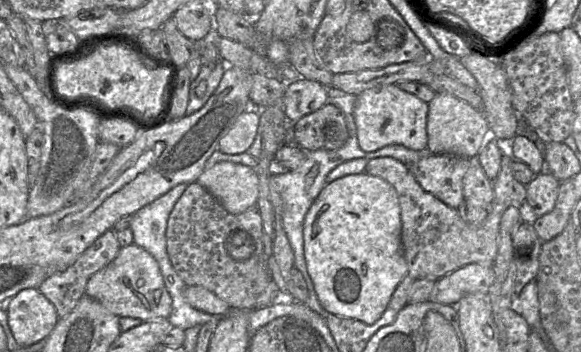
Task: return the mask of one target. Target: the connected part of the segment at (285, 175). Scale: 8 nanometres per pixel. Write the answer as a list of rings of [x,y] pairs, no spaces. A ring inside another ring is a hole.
[[[348,93],[334,98],[328,96],[327,104],[337,106],[342,110],[345,117],[349,138],[341,148],[336,150],[318,149],[314,151],[305,151],[306,159],[304,163],[294,170],[288,170],[276,161],[274,158],[275,154],[269,160],[267,165],[271,174],[269,176],[270,187],[275,188],[282,198],[282,224],[293,250],[294,266],[302,273],[309,290],[309,295],[305,304],[321,315],[325,320],[330,313],[321,306],[318,300],[313,282],[307,272],[304,255],[303,223],[308,209],[327,183],[345,175],[364,172],[367,162],[372,158],[388,156],[401,161],[405,165],[409,165],[431,154],[427,148],[416,151],[399,144],[387,145],[372,152],[362,150],[358,143],[357,129],[354,121],[354,107],[357,96],[358,95]]]

